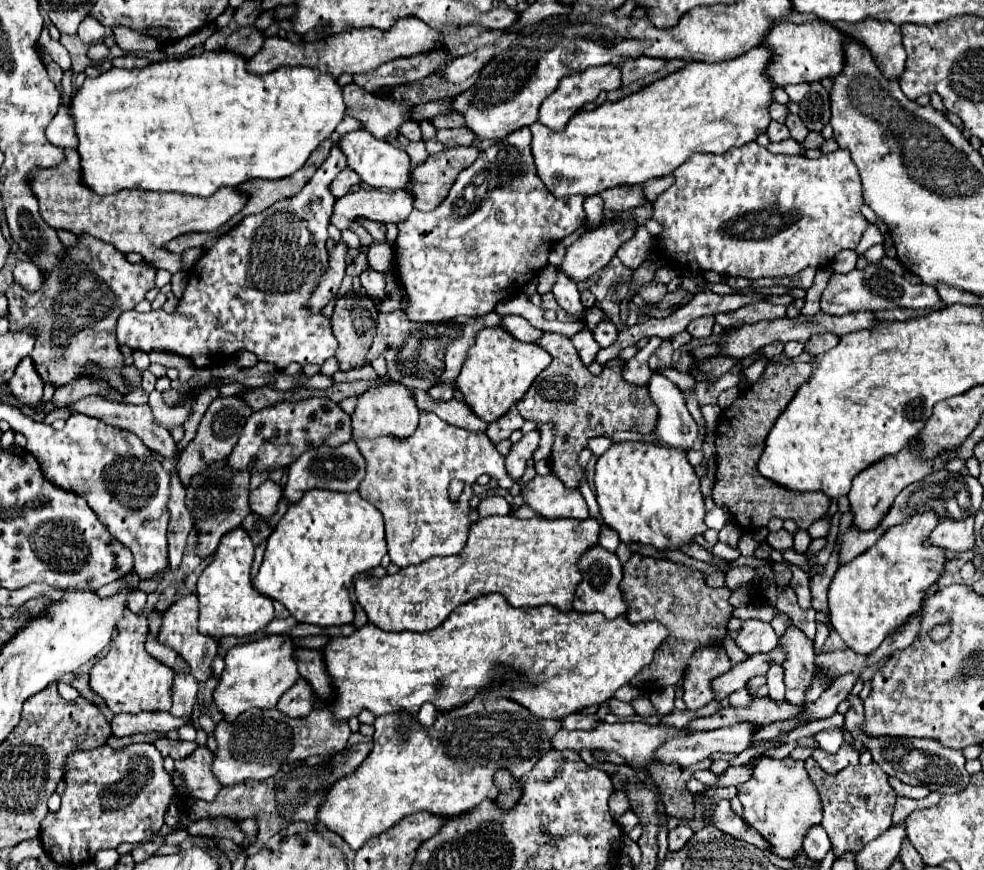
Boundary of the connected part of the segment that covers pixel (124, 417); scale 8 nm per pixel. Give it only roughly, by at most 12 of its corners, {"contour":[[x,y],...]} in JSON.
{"contour":[[85,396],[75,412],[137,434],[149,450],[177,464],[175,440],[147,404]]}

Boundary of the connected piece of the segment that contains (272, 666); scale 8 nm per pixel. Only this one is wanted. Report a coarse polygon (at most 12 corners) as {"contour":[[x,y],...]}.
{"contour":[[293,640],[233,646],[213,690],[223,720],[275,708],[301,678]]}

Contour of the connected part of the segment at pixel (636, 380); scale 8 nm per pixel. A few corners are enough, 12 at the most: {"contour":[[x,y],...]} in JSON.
{"contour":[[653,336],[623,366],[623,380],[643,386],[651,372],[647,360],[661,346]]}

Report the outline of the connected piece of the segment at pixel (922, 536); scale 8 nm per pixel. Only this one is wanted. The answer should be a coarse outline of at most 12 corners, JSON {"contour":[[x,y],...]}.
{"contour":[[933,510],[841,564],[833,630],[869,654],[945,574]]}

